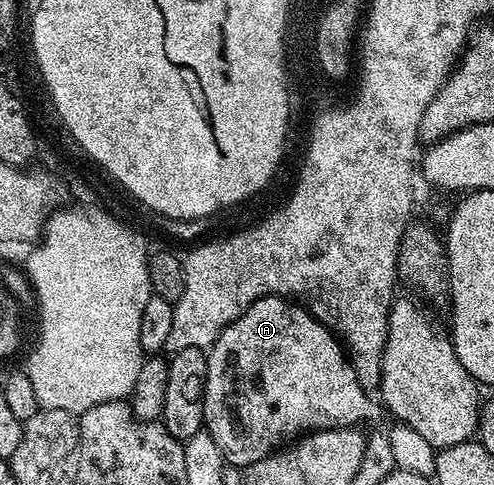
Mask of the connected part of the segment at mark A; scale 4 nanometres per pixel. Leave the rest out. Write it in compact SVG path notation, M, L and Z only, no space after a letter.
M265 296L252 302L248 310L240 314L240 318L236 318L219 334L217 342L213 348L209 349L206 361L208 374L204 390L204 418L206 419L204 428L215 439L216 446L219 447L227 464L237 466L251 464L281 449L287 442L297 441L311 432L322 432L326 428L352 428L361 425L361 420L368 419L374 412L374 404L370 401L373 399L362 389L360 382L356 382L356 370L350 364L338 337L329 328L325 328L311 312L307 312L301 304L281 296Z

